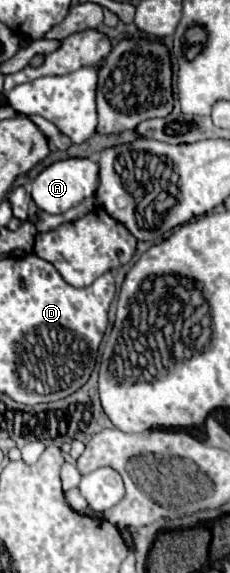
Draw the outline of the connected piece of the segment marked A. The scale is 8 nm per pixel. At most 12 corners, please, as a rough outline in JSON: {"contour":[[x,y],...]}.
{"contour":[[93,160],[51,164],[33,180],[39,210],[63,214],[99,184]]}

